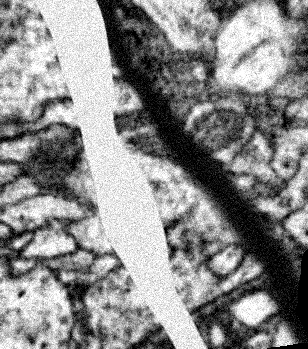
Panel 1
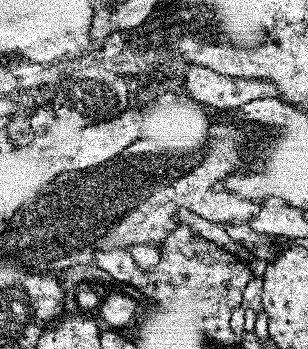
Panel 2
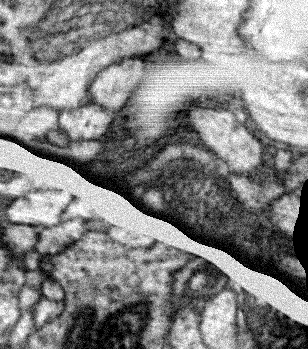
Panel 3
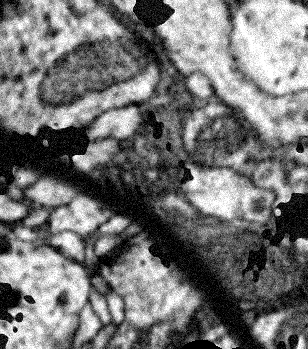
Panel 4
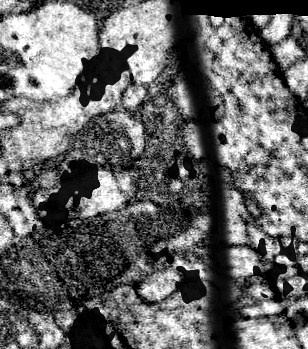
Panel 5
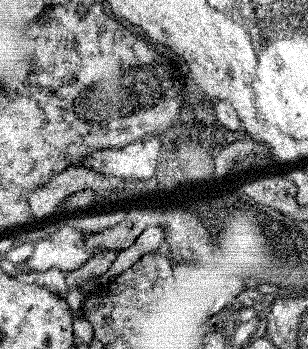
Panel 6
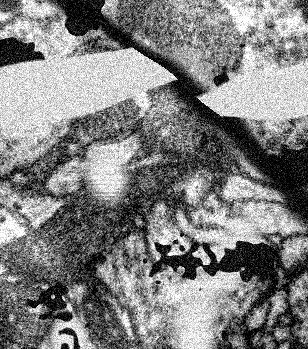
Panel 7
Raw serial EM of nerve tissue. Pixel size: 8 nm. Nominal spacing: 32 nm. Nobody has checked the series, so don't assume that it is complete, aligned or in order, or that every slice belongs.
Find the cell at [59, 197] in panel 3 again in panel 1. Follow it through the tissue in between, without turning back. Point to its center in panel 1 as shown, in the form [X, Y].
[54, 239]

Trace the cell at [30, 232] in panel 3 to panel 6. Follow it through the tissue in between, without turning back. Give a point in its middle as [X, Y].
[54, 279]

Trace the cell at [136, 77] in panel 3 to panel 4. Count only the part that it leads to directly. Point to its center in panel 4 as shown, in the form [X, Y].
[121, 124]

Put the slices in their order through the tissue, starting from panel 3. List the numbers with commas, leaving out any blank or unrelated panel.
3, 7, 5, 4, 6, 2, 1

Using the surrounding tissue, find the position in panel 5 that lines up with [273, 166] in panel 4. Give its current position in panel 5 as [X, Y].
[46, 170]

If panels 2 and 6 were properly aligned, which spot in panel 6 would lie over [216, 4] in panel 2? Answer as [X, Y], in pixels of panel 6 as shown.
[123, 72]

